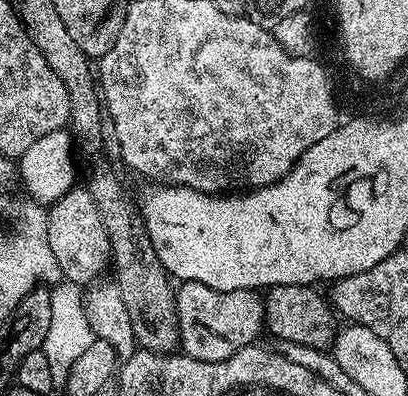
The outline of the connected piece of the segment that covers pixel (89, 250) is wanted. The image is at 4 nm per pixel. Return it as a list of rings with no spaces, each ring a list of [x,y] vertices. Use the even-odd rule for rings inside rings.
[[[85,187],[69,190],[46,210],[45,220],[49,247],[53,251],[53,259],[57,259],[60,274],[82,287],[98,282],[103,268],[106,265],[108,268],[111,261],[111,244],[105,223],[101,223],[101,215],[97,212],[97,203],[93,203],[93,195],[89,195]]]

